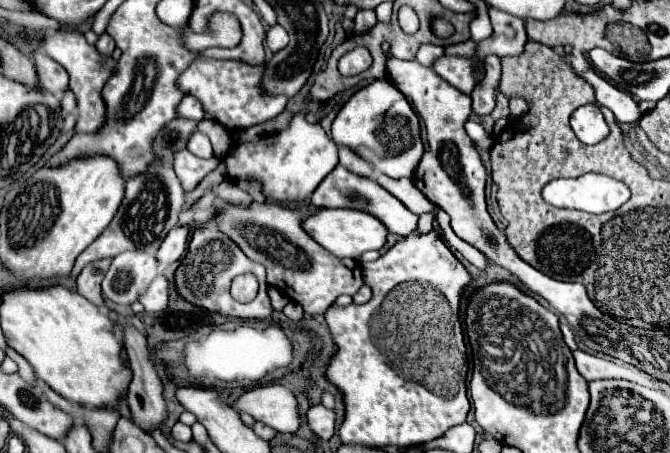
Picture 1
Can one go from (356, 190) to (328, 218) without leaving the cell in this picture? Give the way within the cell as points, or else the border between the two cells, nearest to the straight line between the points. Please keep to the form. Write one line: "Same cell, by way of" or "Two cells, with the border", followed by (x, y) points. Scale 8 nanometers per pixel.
Two cells, with the border (319, 209), (353, 208), (363, 210), (381, 220), (389, 232)

